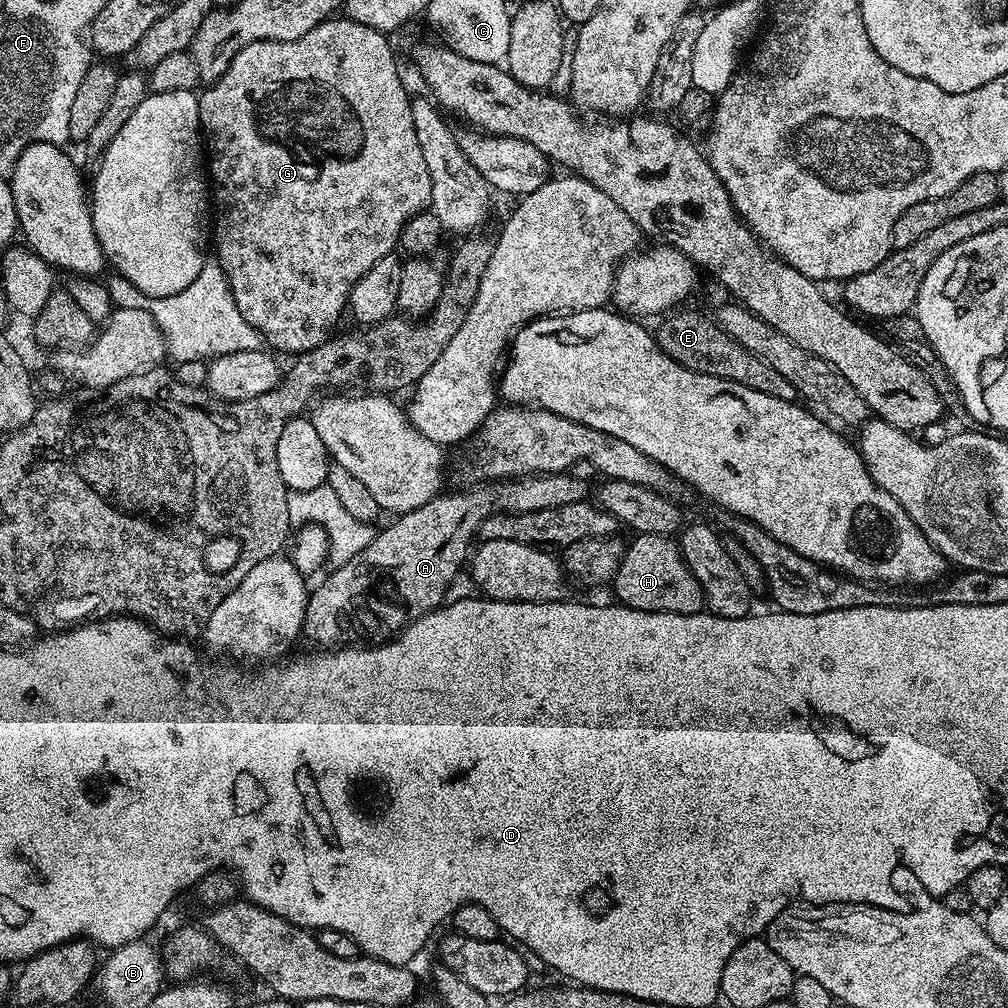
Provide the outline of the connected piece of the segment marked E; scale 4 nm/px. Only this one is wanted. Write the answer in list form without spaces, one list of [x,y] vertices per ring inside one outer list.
[[[676,310],[665,315],[659,321],[660,329],[655,329],[654,332],[656,343],[667,356],[674,358],[674,362],[698,374],[710,374],[714,378],[750,386],[750,390],[762,390],[762,394],[770,394],[774,398],[790,401],[797,399],[797,390],[789,380],[782,378],[782,374],[778,374],[778,370],[774,370],[766,361],[760,360],[754,354],[750,354],[750,350],[734,342],[720,329],[720,325],[711,315],[703,316],[700,312],[680,311],[684,310]]]

